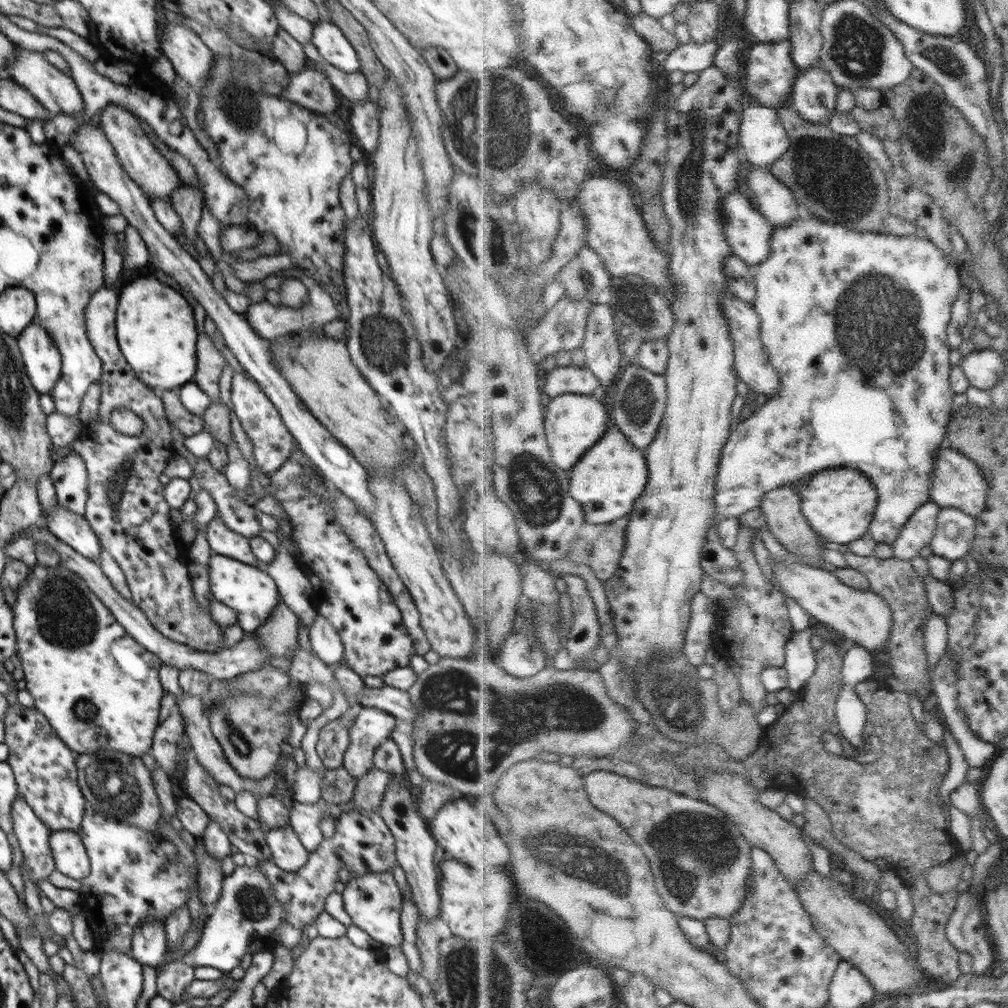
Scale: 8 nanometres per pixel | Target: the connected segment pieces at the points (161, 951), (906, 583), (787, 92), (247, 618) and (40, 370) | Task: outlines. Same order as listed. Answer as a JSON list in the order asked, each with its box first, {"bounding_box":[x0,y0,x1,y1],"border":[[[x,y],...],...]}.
[{"bounding_box":[130,920,167,968],"border":[[[152,920],[134,929],[130,956],[142,965],[156,968],[167,954],[165,922]]]},{"bounding_box":[846,550,933,706],"border":[[[850,550],[846,553],[846,558],[852,567],[868,575],[871,580],[871,588],[878,591],[878,594],[881,594],[893,607],[895,622],[893,638],[889,640],[887,646],[891,656],[891,672],[902,683],[902,689],[913,698],[917,697],[923,706],[932,704],[933,690],[932,682],[928,678],[928,655],[924,640],[924,627],[932,610],[930,610],[926,596],[922,594],[924,592],[922,577],[916,572],[916,568],[910,560],[896,556],[887,559],[880,558],[877,554],[867,557]]]},{"bounding_box":[746,39,801,109],"border":[[[790,39],[775,43],[759,41],[751,47],[746,65],[746,87],[750,94],[757,97],[762,105],[773,109],[789,105],[801,71],[794,61],[794,43]]]},{"bounding_box":[209,553,279,632],"border":[[[218,553],[211,555],[209,560],[210,592],[222,604],[235,612],[237,624],[243,632],[253,632],[273,613],[278,599],[279,590],[274,579],[264,570]]]},{"bounding_box":[17,320,61,395],"border":[[[35,320],[20,333],[17,341],[34,389],[42,395],[52,393],[61,377],[61,354],[53,338]]]}]

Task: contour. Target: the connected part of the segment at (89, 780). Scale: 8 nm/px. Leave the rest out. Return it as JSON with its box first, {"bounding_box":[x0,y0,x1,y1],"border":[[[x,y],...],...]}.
{"bounding_box":[76,750,162,832],"border":[[[99,750],[94,755],[76,755],[77,781],[82,794],[94,811],[116,823],[141,827],[155,832],[162,809],[151,772],[140,757],[124,754],[117,750]]]}

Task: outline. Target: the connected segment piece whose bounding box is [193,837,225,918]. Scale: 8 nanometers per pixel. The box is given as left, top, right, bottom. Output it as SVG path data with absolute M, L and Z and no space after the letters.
M200 837L197 838L196 849L193 850L198 863L198 890L202 909L208 918L220 897L224 874L218 861L214 861L206 851Z

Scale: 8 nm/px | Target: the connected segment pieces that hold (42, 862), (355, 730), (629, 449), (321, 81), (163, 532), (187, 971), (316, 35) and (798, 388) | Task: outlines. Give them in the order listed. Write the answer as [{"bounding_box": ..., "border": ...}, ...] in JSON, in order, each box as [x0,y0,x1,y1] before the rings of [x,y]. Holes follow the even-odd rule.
[{"bounding_box":[11,798,55,889],"border":[[[16,798],[12,803],[11,819],[12,836],[18,839],[24,857],[23,866],[28,871],[30,881],[36,884],[36,889],[39,889],[40,881],[48,880],[55,870],[55,860],[49,843],[52,830],[21,798]]]},{"bounding_box":[343,707,399,780],"border":[[[363,707],[349,729],[349,747],[343,756],[343,767],[358,780],[373,768],[374,751],[386,739],[399,721],[376,707]]]},{"bounding_box":[571,427,650,524],"border":[[[619,427],[612,428],[610,434],[598,443],[574,468],[571,490],[585,509],[587,522],[606,524],[630,516],[637,501],[649,488],[650,466],[646,451],[638,448]]]},{"bounding_box":[281,67,336,113],"border":[[[306,67],[291,75],[281,96],[316,113],[332,113],[336,108],[335,88],[324,71]]]},{"bounding_box":[58,287,224,653],"border":[[[102,287],[95,291],[90,299],[90,302],[86,305],[85,308],[85,323],[87,326],[87,337],[89,341],[92,343],[96,354],[101,358],[103,362],[103,373],[100,376],[100,394],[101,394],[101,402],[98,414],[98,420],[94,422],[94,424],[89,424],[84,426],[84,432],[79,436],[77,440],[72,440],[69,442],[64,448],[60,448],[58,450],[58,457],[60,460],[64,459],[70,450],[76,450],[78,455],[82,457],[84,460],[87,474],[88,474],[88,498],[85,504],[85,513],[83,517],[87,520],[88,525],[92,528],[92,531],[96,534],[99,543],[101,544],[101,548],[105,550],[116,562],[119,564],[122,572],[125,574],[126,582],[131,590],[132,593],[132,600],[133,603],[145,614],[146,618],[151,622],[151,625],[160,633],[162,633],[166,638],[170,640],[176,641],[177,643],[184,643],[188,645],[190,648],[193,648],[197,651],[206,651],[215,653],[218,650],[218,646],[220,646],[220,642],[223,641],[223,632],[224,624],[221,622],[216,622],[212,620],[211,613],[205,608],[201,608],[199,604],[195,601],[194,598],[194,591],[192,590],[192,581],[191,576],[187,567],[187,557],[188,557],[188,548],[184,547],[180,544],[179,539],[176,536],[176,527],[170,521],[170,509],[171,506],[167,503],[167,500],[164,498],[164,489],[165,485],[158,481],[158,477],[164,473],[166,469],[167,463],[170,459],[173,459],[176,456],[176,452],[172,446],[171,442],[171,426],[169,425],[168,420],[166,420],[166,410],[164,408],[164,404],[160,398],[159,392],[156,390],[152,390],[149,386],[146,386],[133,372],[131,366],[128,364],[128,361],[124,358],[122,351],[120,350],[118,341],[117,341],[117,334],[115,329],[115,320],[116,320],[116,313],[117,313],[117,304],[119,301],[119,293],[117,293],[113,289],[109,289],[108,287]],[[116,408],[124,408],[128,410],[132,410],[132,412],[136,413],[138,418],[142,418],[142,422],[144,422],[144,429],[142,429],[142,433],[137,436],[125,436],[121,435],[120,432],[116,431],[112,425],[110,425],[110,414]]]},{"bounding_box":[157,959,195,1004],"border":[[[188,959],[169,962],[157,973],[157,994],[173,1004],[181,1002],[194,979],[195,967]]]},{"bounding_box":[311,20,361,73],"border":[[[326,20],[316,22],[311,42],[322,56],[322,62],[350,73],[361,67],[356,50],[334,23]]]},{"bounding_box":[717,216,960,545],"border":[[[814,216],[800,217],[795,223],[787,227],[776,227],[773,236],[773,252],[765,263],[755,270],[758,281],[757,299],[755,306],[761,314],[762,338],[766,350],[772,358],[774,366],[781,371],[782,394],[774,396],[763,406],[762,411],[752,415],[743,423],[737,423],[733,430],[733,437],[725,446],[723,460],[717,486],[717,503],[719,520],[724,518],[742,518],[746,513],[763,506],[765,495],[782,486],[798,486],[810,474],[816,475],[827,469],[842,469],[849,467],[860,470],[870,476],[874,486],[880,494],[877,516],[871,526],[871,534],[879,544],[894,545],[906,530],[906,525],[913,518],[913,514],[922,508],[930,498],[932,475],[937,450],[946,435],[946,424],[950,421],[954,392],[950,384],[950,354],[949,340],[946,338],[946,326],[950,322],[950,310],[958,296],[960,288],[960,274],[956,264],[957,254],[946,256],[938,249],[926,235],[898,236],[892,233],[869,232],[850,228],[835,222],[828,222],[821,216],[814,220]]]}]

